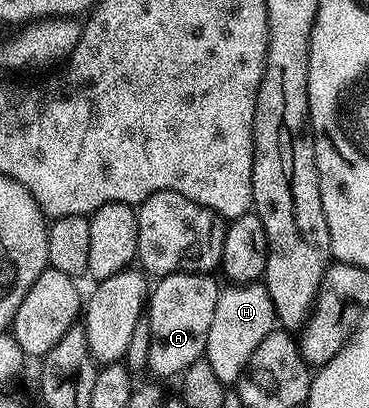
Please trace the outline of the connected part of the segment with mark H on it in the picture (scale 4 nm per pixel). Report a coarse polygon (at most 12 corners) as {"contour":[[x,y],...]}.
{"contour":[[266,286],[220,289],[205,357],[238,383],[276,326]]}

